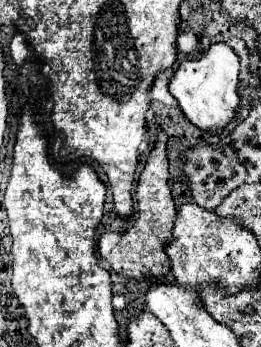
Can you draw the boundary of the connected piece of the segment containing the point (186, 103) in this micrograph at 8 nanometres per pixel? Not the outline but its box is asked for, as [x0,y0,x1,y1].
[170,43,240,135]

